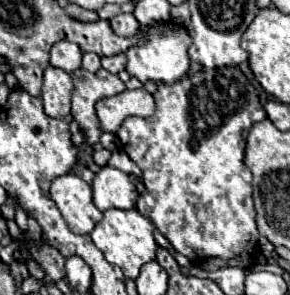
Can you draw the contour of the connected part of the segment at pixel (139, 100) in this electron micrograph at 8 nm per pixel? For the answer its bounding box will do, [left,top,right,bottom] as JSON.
[96,89,154,133]

